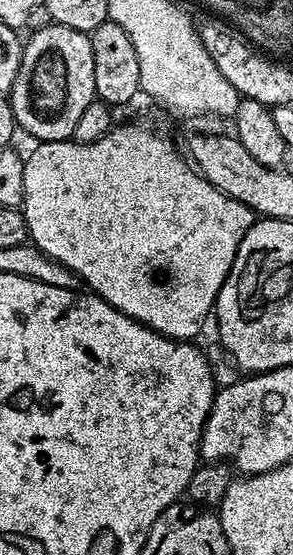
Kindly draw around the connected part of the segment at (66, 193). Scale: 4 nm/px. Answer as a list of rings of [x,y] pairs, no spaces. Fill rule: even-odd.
[[[126,123],[123,127],[115,125],[111,127],[107,135],[91,143],[76,143],[73,138],[69,138],[51,143],[39,142],[35,147],[38,148],[31,155],[25,156],[24,197],[20,208],[22,216],[26,219],[26,234],[29,242],[50,259],[55,259],[57,263],[67,267],[73,275],[78,276],[83,284],[87,283],[90,286],[87,288],[93,294],[108,301],[108,305],[112,305],[120,313],[132,317],[137,323],[143,323],[145,327],[151,327],[153,331],[158,331],[169,339],[193,340],[195,338],[193,335],[201,329],[206,314],[209,311],[211,314],[215,310],[220,289],[224,285],[234,264],[236,253],[240,249],[240,241],[255,221],[255,212],[240,201],[228,197],[220,189],[216,189],[210,184],[203,175],[199,175],[197,170],[183,158],[180,151],[180,156],[178,156],[172,140],[165,139],[164,136],[157,135],[156,132],[149,131],[148,128],[141,127],[138,123]]]

